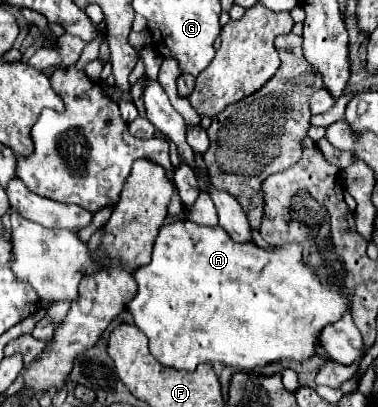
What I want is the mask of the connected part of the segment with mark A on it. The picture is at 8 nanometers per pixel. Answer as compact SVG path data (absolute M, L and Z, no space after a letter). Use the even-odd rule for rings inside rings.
M187 219L161 227L151 263L135 269L133 279L137 281L137 293L129 301L127 311L133 313L135 325L147 335L149 351L161 365L185 371L213 361L239 371L253 371L259 365L285 357L295 361L307 359L319 345L317 337L321 329L339 321L349 309L349 299L323 287L303 263L299 245L265 251L255 243L233 243L223 227L203 227Z

